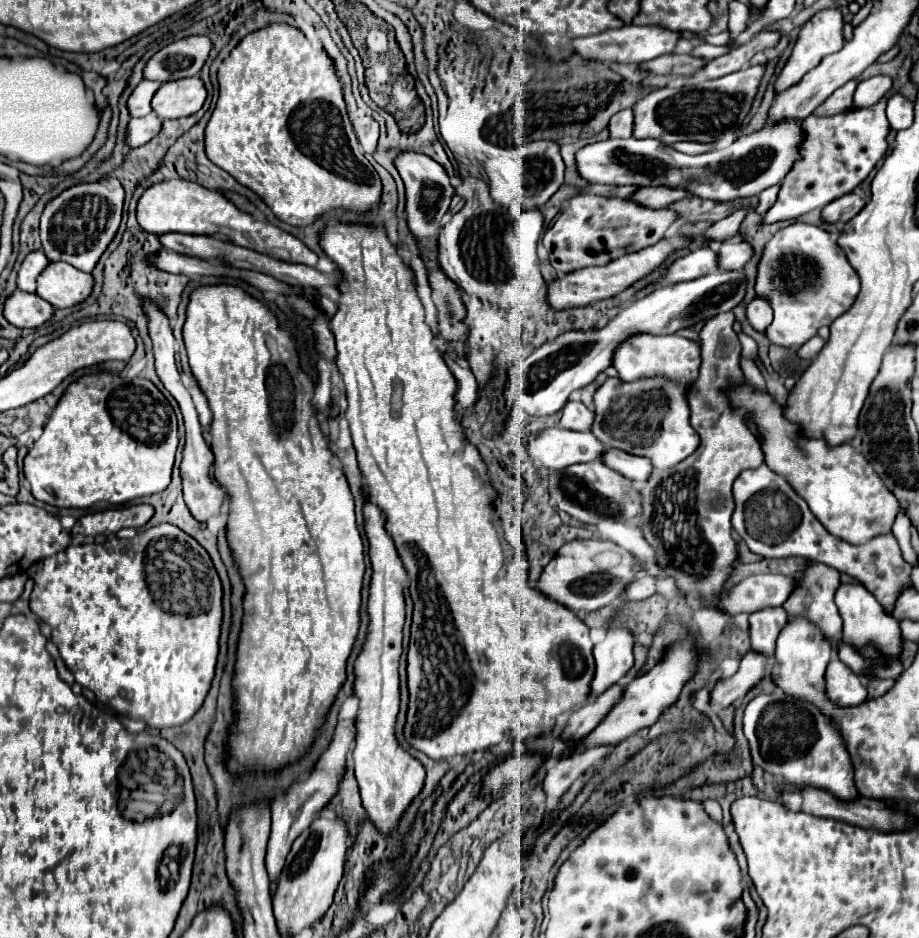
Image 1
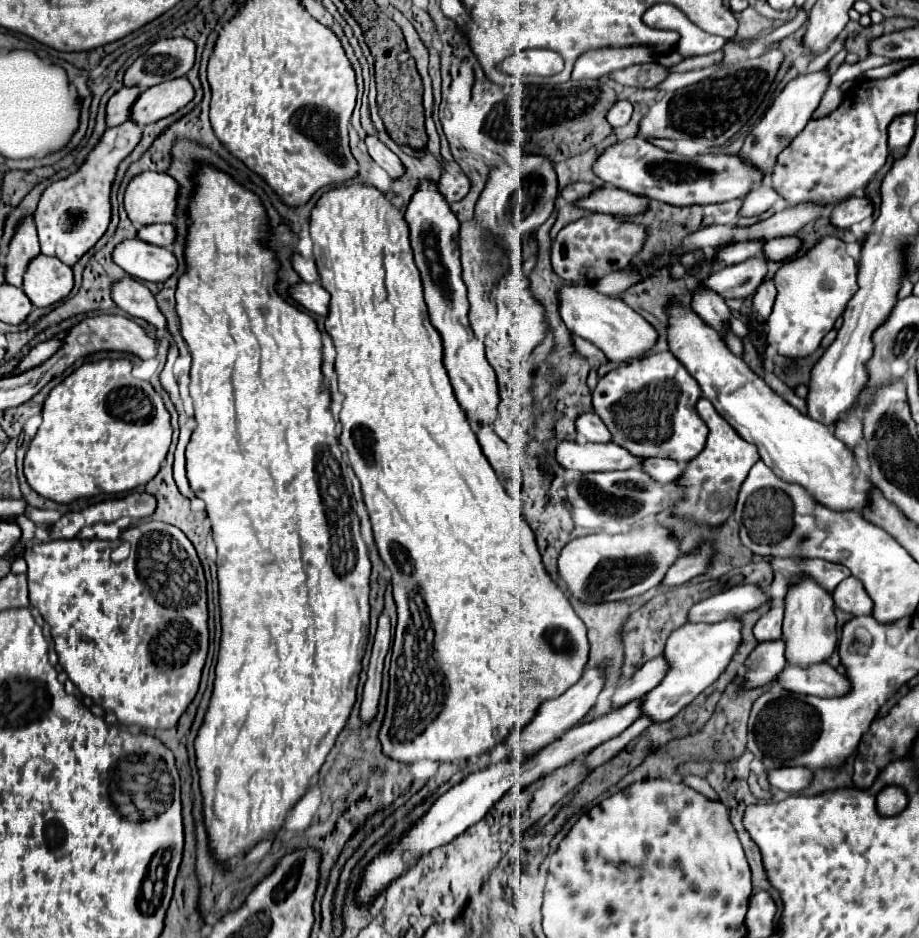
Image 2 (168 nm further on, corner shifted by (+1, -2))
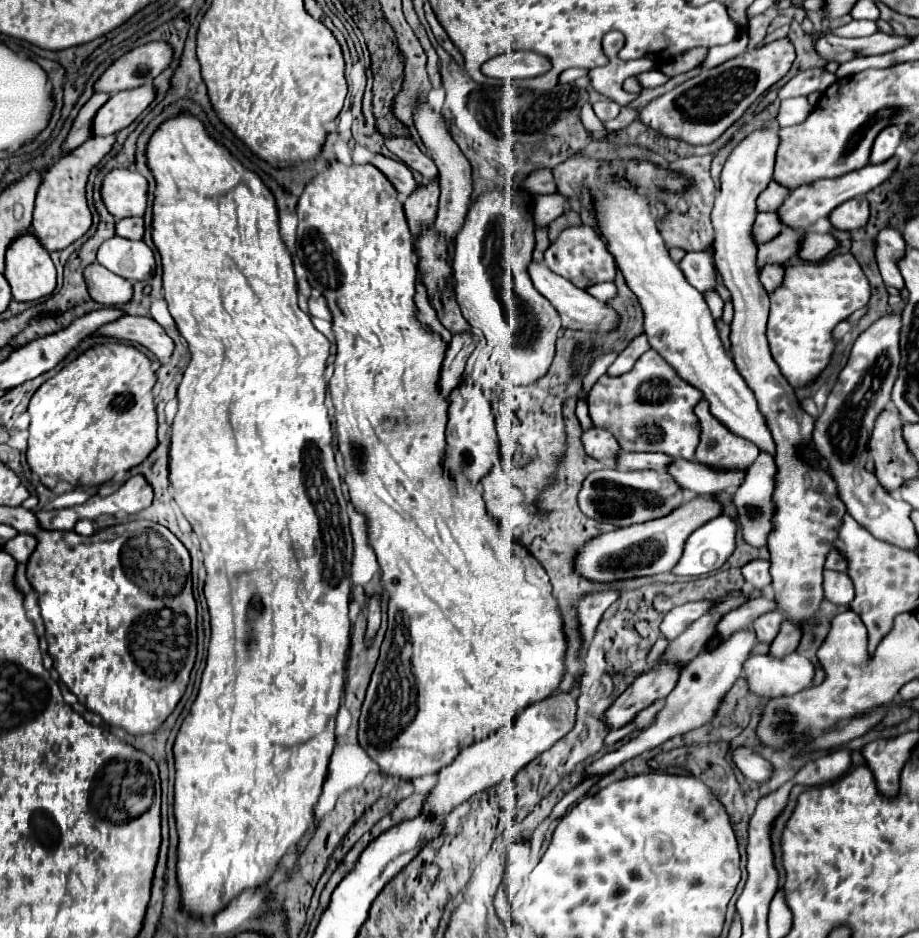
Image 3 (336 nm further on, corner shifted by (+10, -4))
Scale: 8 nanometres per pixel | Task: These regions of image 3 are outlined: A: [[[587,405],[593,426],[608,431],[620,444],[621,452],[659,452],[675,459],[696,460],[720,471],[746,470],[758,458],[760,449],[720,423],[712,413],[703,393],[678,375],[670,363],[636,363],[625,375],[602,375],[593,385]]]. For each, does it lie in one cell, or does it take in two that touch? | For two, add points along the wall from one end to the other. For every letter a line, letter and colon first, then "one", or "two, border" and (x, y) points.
A: two, border (703, 398), (693, 409), (700, 429), (699, 440), (694, 451), (694, 459)

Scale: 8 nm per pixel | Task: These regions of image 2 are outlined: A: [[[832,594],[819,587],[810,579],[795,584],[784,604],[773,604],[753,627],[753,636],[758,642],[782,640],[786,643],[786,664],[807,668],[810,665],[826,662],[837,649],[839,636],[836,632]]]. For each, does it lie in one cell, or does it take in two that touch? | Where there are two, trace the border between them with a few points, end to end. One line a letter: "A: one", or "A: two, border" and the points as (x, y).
A: two, border (783, 605), (782, 622), (782, 639)

